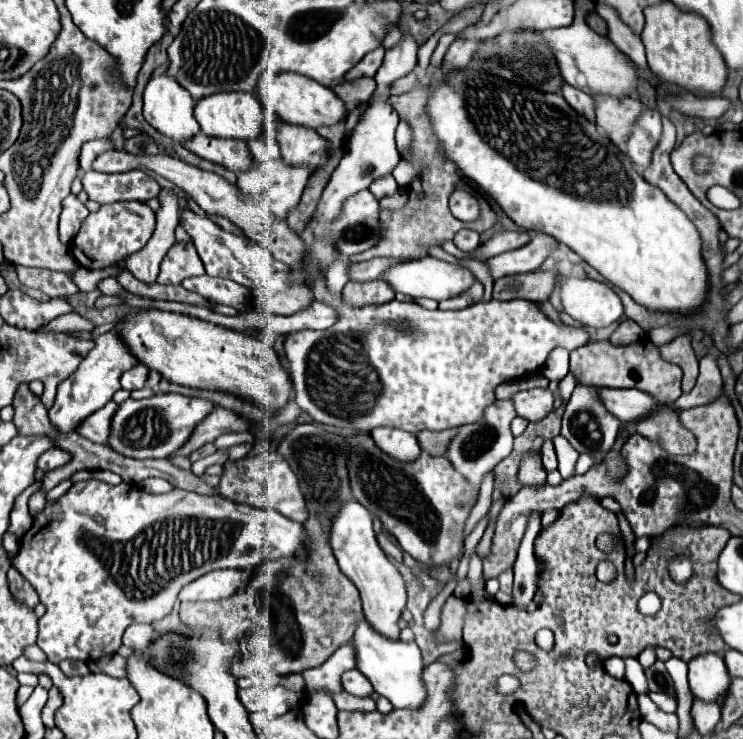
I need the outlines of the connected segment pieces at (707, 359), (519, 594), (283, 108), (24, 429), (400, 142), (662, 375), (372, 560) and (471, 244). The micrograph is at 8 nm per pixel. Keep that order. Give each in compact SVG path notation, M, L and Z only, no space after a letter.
M709 353L705 355L701 361L699 361L699 379L697 379L697 385L691 393L683 393L675 403L673 407L675 409L691 409L691 407L699 407L699 405L705 405L705 403L711 403L715 397L721 395L723 391L723 381L721 381L721 373L719 373L719 367L717 367L717 355L715 353Z
M531 511L527 531L523 535L517 561L515 561L515 585L513 585L513 605L523 609L535 595L535 579L537 579L537 561L533 555L533 541L537 533L541 531L541 515L537 511Z
M265 73L259 79L257 93L259 93L259 101L263 103L265 109L271 101L273 107L275 107L275 113L285 123L291 123L291 125L303 125L303 127L309 127L309 129L319 129L319 127L325 127L325 125L327 127L335 125L349 115L343 99L339 99L333 93L333 89L323 87L321 83L315 83L313 79L307 79L303 75L277 75L275 79L267 81L267 73Z
M21 383L15 399L15 417L13 423L19 435L41 435L43 431L51 431L51 423L47 423L47 409L41 399L29 391L27 383Z
M403 121L399 123L395 133L395 140L399 151L405 151L409 147L409 143L411 143L411 129L407 127L407 123L403 123Z
M645 337L627 347L613 347L609 341L587 343L577 351L571 351L571 365L569 371L575 375L577 385L591 385L591 387L633 388L653 395L655 399L673 403L681 395L681 367L665 361L659 349Z
M355 499L345 501L341 509L331 519L329 531L329 543L333 549L333 555L341 567L341 571L353 581L353 585L359 589L363 599L363 613L365 619L377 629L383 631L383 635L397 639L399 627L397 621L401 617L401 611L405 609L405 583L397 571L397 567L385 557L383 549L377 543L377 537L373 533L373 517L371 513L357 503Z
M461 229L457 233L457 237L453 239L453 243L461 249L461 251L475 251L481 245L481 239L475 237L475 233L471 229Z

